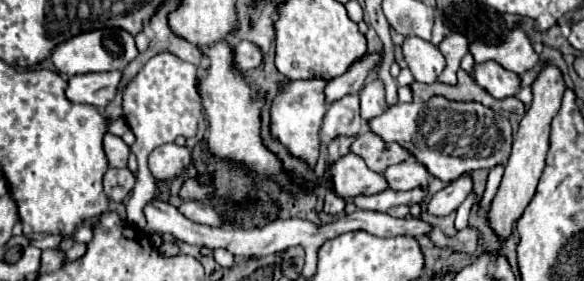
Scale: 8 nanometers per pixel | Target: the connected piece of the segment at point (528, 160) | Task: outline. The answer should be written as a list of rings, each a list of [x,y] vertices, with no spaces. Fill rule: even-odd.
[[[543,67],[539,77],[533,81],[533,103],[531,109],[525,113],[515,143],[511,157],[505,165],[505,173],[501,179],[501,185],[497,189],[495,199],[491,201],[491,207],[487,211],[487,223],[499,237],[499,241],[507,241],[509,235],[515,229],[515,223],[521,219],[525,207],[531,203],[535,195],[535,185],[541,177],[541,171],[545,167],[545,155],[549,149],[549,133],[551,133],[551,121],[557,115],[561,107],[561,97],[565,93],[565,83],[561,77],[561,71],[557,67]]]

